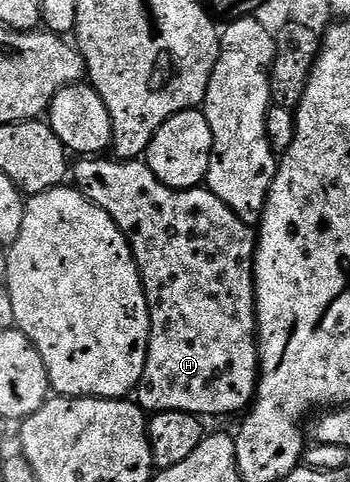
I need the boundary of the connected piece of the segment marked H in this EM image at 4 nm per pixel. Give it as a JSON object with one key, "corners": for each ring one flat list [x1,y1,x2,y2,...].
{"corners":[[85,156,76,163,75,178,77,174,76,189,86,194,95,205,101,206,115,220,117,227,125,233,125,239,133,250,133,258,141,273,141,283,147,296,149,305,149,319,151,332,149,333,149,355,143,368,143,376,139,380,135,391,135,401,142,410,156,412,158,410,174,410,187,412,198,416,205,414,233,414,236,410,244,411,252,403,257,390,257,302,253,295,253,255,257,253,257,236,250,223,239,220,219,196,215,196,207,188,196,190,173,190,163,184,141,160,118,160,113,156]]}

